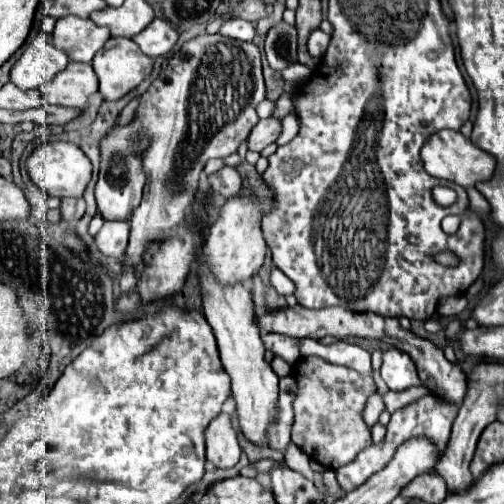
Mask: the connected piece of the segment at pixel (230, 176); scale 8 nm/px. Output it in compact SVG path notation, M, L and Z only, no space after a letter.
M223 167L217 173L209 175L209 183L225 199L235 197L241 189L241 177L239 177L235 167Z

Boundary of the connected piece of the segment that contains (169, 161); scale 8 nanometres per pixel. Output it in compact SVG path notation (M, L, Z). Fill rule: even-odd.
M199 35L187 41L181 47L181 51L177 51L163 63L159 77L141 95L139 107L135 111L135 119L141 123L143 135L149 139L149 147L141 153L141 165L143 171L149 175L149 179L143 193L143 201L131 215L131 233L127 257L123 259L123 271L137 273L137 263L141 263L147 255L145 263L139 269L141 273L143 267L149 263L149 259L157 253L159 241L163 241L173 227L185 221L187 209L195 201L199 175L205 163L213 157L223 159L237 153L239 145L247 139L249 131L259 121L255 107L263 99L265 99L265 83L261 73L261 55L255 43L227 39L221 35Z

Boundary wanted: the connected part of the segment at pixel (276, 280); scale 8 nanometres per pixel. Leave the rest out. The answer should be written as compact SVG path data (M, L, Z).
M277 267L271 269L271 287L275 287L275 291L281 295L291 295L295 291L295 285L291 283L291 279L285 273L277 271Z

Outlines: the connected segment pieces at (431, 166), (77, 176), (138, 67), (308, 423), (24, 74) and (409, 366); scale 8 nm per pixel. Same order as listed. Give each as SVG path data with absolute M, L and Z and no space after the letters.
M443 129L431 135L421 147L421 161L429 175L453 181L461 187L473 187L477 181L489 181L495 171L495 163L493 163L495 157L475 147L471 139L467 139L461 131L453 131L453 129Z
M51 141L39 145L27 159L27 171L37 187L41 187L49 197L81 197L87 183L91 181L91 161L75 145L67 141Z
M111 37L109 43L93 57L93 69L99 77L99 91L107 101L117 101L125 97L129 91L139 87L153 71L153 59L147 57L131 39L127 37Z
M303 357L294 374L297 397L293 401L293 443L325 469L339 469L371 443L371 431L365 427L363 409L373 393L373 379L361 379L349 367L335 367L321 357Z
M37 33L37 37L23 49L21 57L15 61L9 79L19 89L41 87L51 81L57 73L67 67L69 59L65 51L53 47L47 33Z
M389 349L383 353L381 377L393 391L405 391L413 385L419 385L415 363L399 349Z

